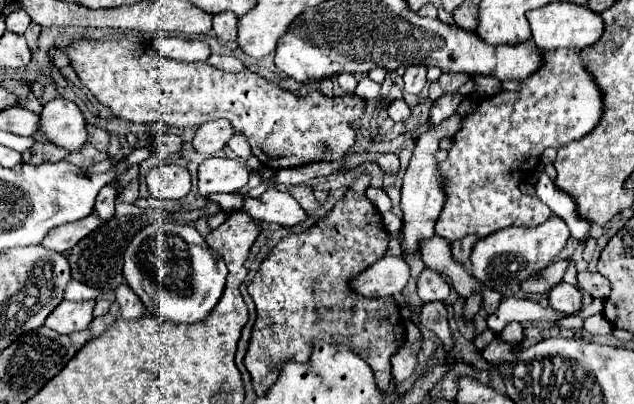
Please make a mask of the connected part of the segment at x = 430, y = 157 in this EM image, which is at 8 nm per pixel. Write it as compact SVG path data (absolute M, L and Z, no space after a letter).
M453 114L451 118L443 120L439 126L431 126L427 132L421 134L421 138L417 140L417 148L413 152L411 164L405 172L403 178L403 188L401 188L401 210L403 210L403 254L415 256L419 254L419 242L433 238L435 236L435 220L439 218L439 212L443 208L445 202L445 192L439 186L439 174L437 174L437 160L435 160L435 152L439 150L439 140L443 136L453 136L457 130L461 128L461 116Z

